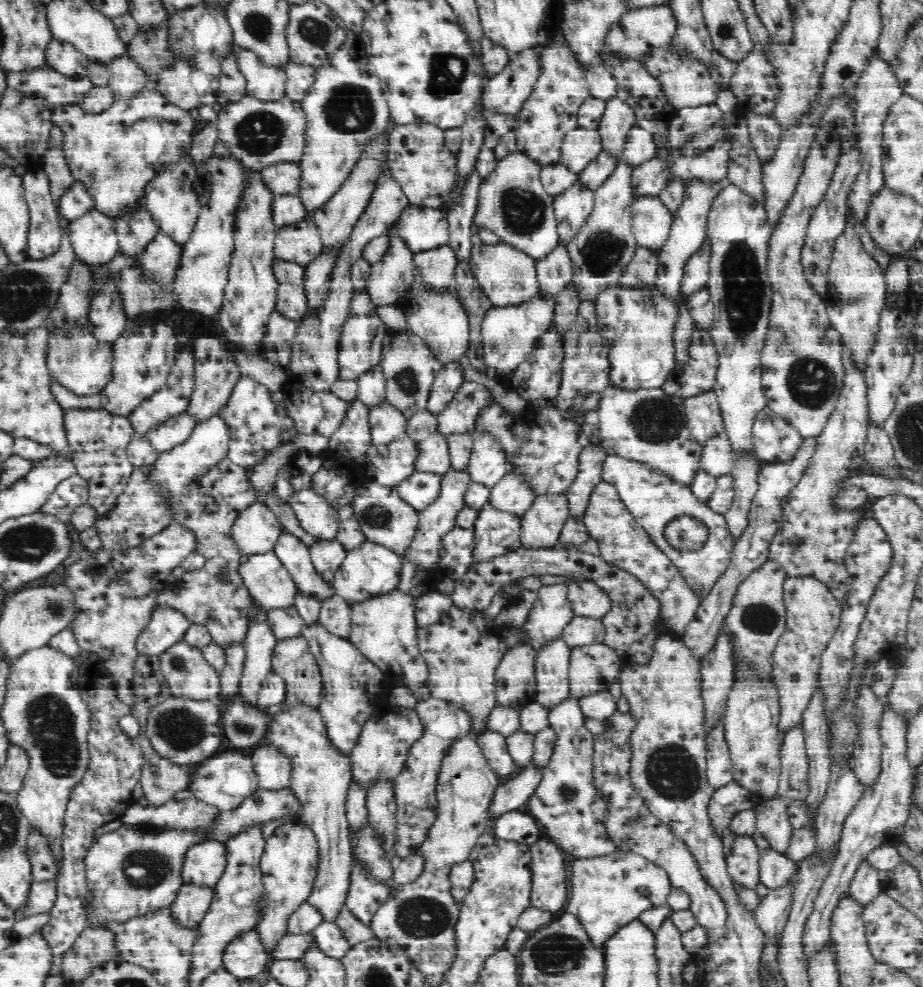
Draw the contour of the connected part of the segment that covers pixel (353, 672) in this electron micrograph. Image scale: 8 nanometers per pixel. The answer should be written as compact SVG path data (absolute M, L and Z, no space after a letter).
M320 625L304 628L301 635L306 637L309 650L318 664L321 674L320 712L326 719L330 739L346 754L358 744L362 728L378 713L374 710L373 692L385 690L381 669L367 660L349 641L328 634Z

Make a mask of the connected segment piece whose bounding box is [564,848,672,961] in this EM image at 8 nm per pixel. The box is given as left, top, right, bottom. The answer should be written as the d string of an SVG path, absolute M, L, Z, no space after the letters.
M616 848L606 856L584 857L574 859L572 862L572 896L564 912L571 914L582 925L588 935L593 948L606 957L606 946L612 936L616 936L620 930L630 925L630 922L638 920L638 917L646 910L668 906L668 896L672 892L669 874L662 867L655 866L647 858L639 854L624 852Z

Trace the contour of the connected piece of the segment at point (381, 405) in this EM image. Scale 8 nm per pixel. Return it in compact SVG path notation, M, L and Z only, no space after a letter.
M386 399L370 405L368 410L374 445L394 440L406 431L408 419L398 407L394 407Z

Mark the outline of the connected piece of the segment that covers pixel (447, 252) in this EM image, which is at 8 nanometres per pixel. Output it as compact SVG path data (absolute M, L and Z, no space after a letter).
M448 245L415 253L415 278L438 292L453 290L457 260L456 251Z

